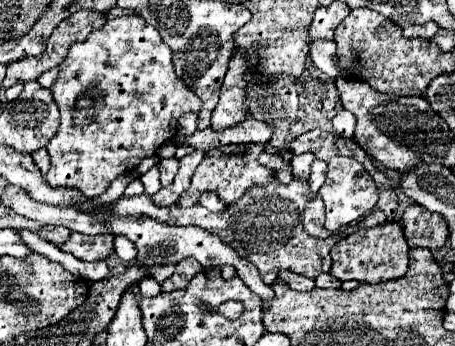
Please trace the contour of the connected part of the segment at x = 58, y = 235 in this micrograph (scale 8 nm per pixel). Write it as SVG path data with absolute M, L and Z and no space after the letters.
M61 226L45 227L45 230L42 230L44 240L52 242L52 244L55 244L55 246L60 246L63 244L63 242L66 242L67 238L69 238L69 234L71 234L70 230L67 230L67 228L63 228Z

